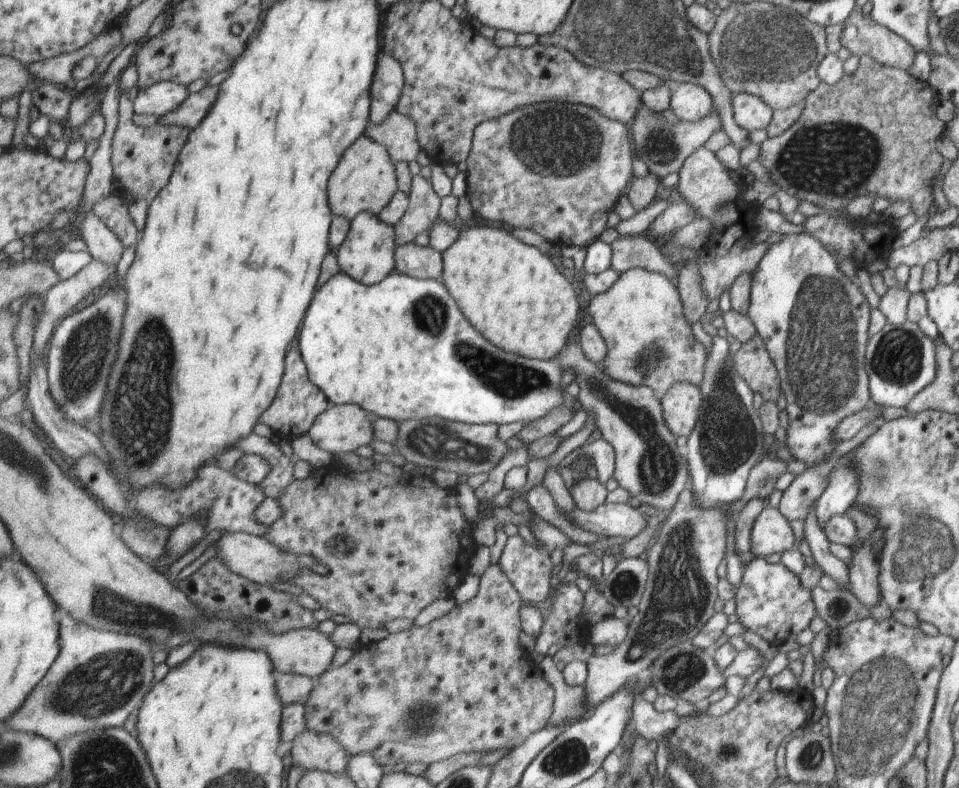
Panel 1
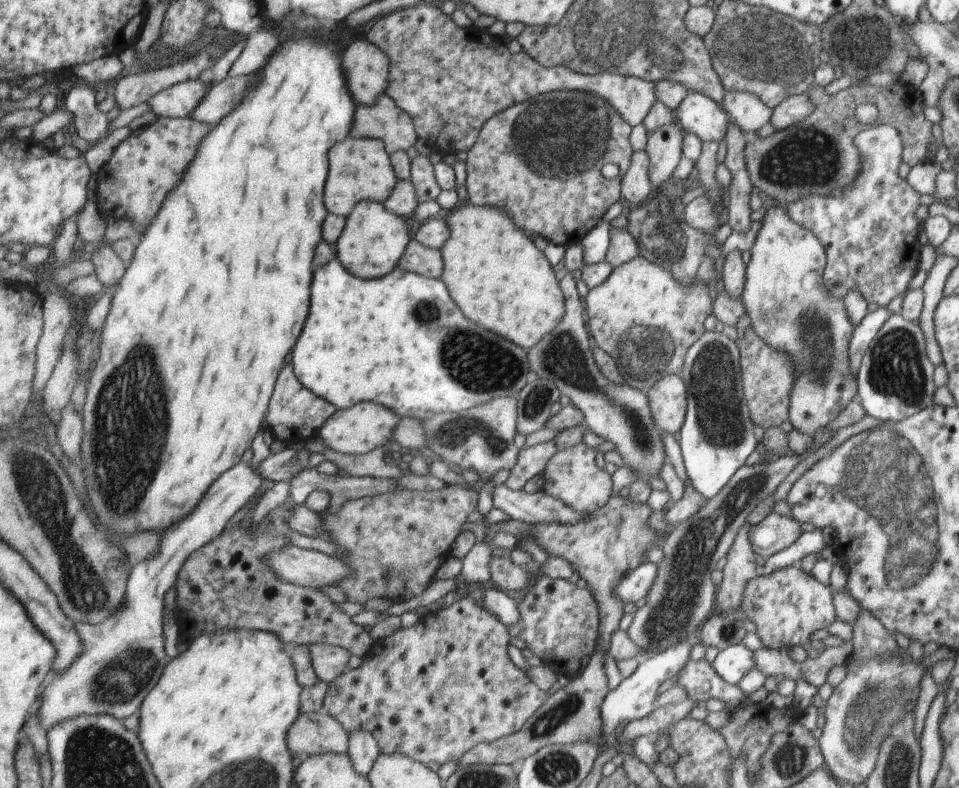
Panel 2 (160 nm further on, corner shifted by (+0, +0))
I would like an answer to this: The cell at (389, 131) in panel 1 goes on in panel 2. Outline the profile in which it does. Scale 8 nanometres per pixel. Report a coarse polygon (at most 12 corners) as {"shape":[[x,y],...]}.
{"shape":[[387,92],[357,104],[351,136],[381,139],[391,155],[420,138]]}

